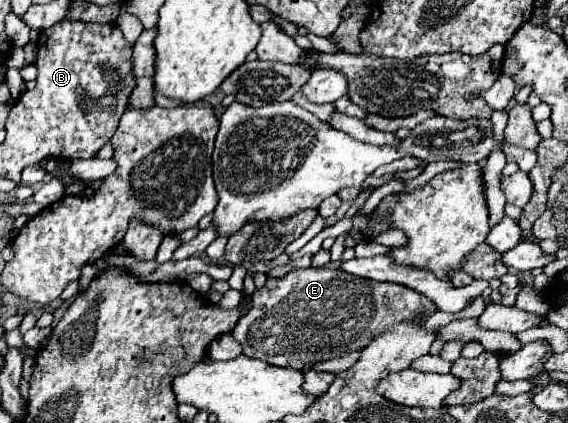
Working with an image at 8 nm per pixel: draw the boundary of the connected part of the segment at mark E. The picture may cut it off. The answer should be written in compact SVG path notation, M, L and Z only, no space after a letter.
M307 267L291 271L283 279L269 279L263 289L255 291L251 311L245 317L241 317L231 335L243 347L243 355L247 357L269 361L277 367L309 369L313 363L341 357L349 351L361 351L365 345L371 343L375 335L383 333L393 323L415 319L419 315L431 317L435 311L437 307L425 295L409 287L353 277L341 269Z

